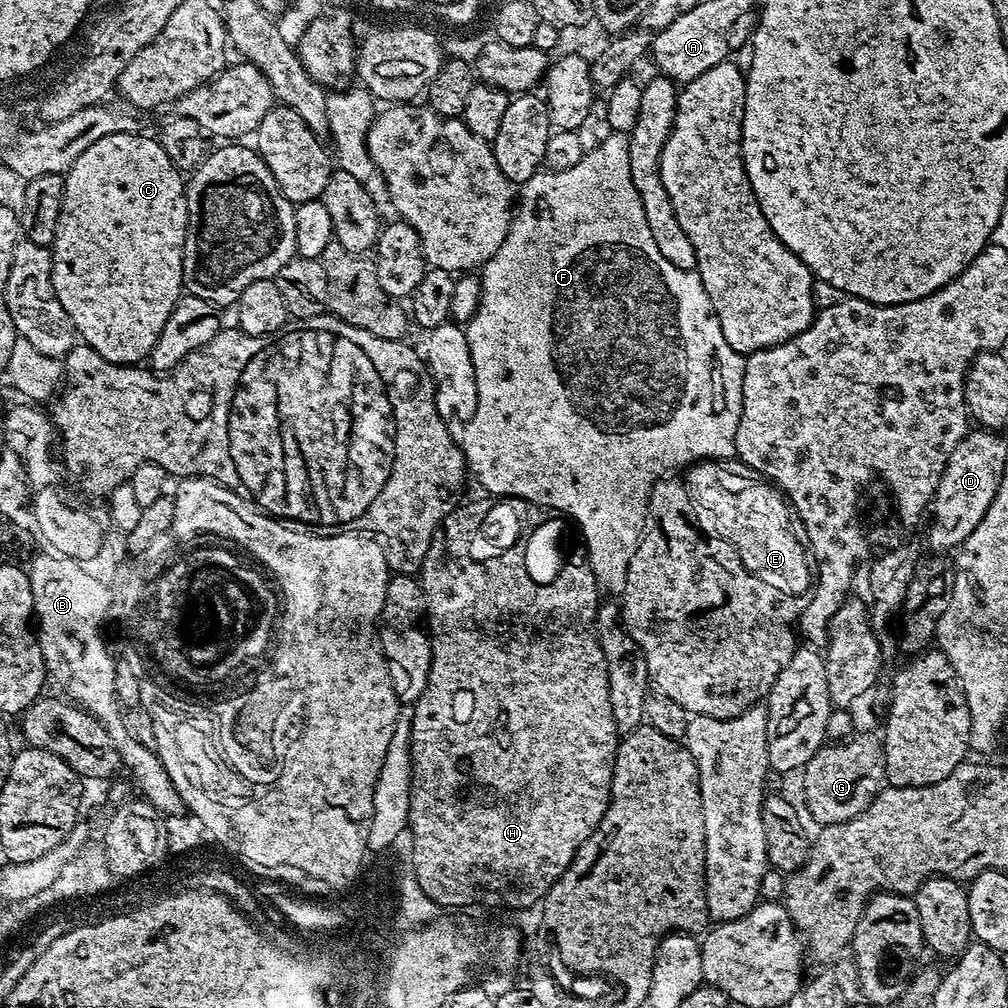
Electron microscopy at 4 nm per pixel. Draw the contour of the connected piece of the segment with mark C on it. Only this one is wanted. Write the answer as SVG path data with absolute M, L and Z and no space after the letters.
M123 132L110 134L106 138L98 138L90 150L86 150L74 166L64 176L64 201L60 211L60 221L56 227L56 239L52 241L52 285L56 291L58 302L62 302L62 310L76 327L77 337L83 343L89 344L102 358L112 364L121 366L136 366L147 361L152 355L152 348L162 334L162 326L170 318L174 306L179 302L184 287L184 239L188 233L188 198L186 195L186 180L179 168L170 162L166 150L162 150L159 139L152 140L145 134Z

